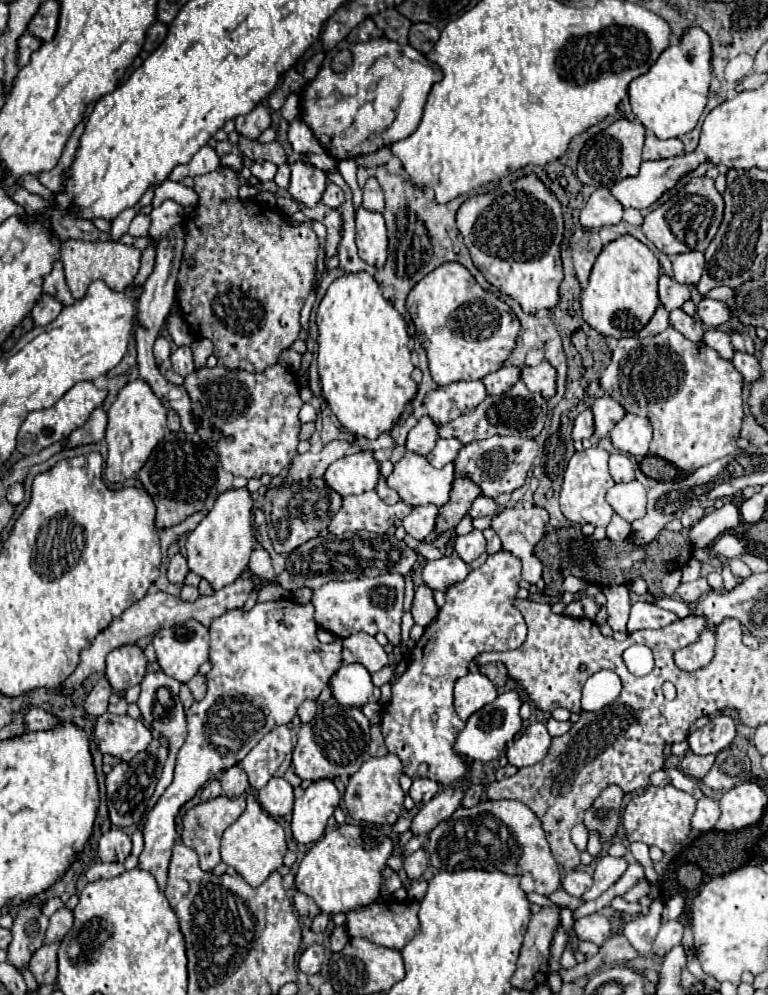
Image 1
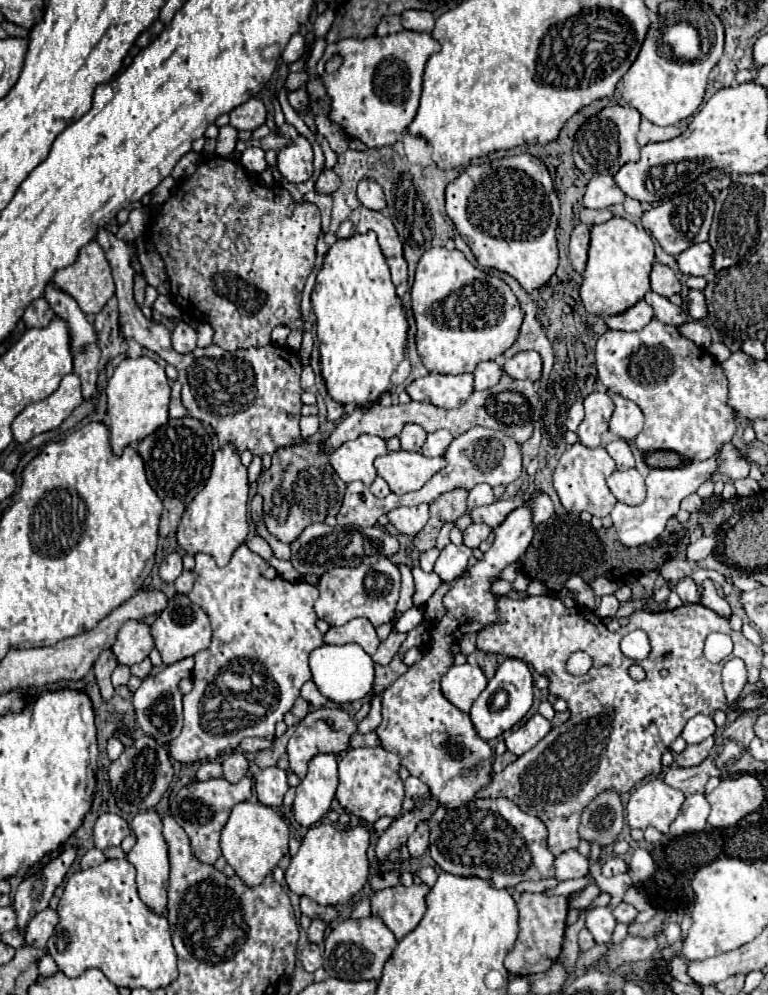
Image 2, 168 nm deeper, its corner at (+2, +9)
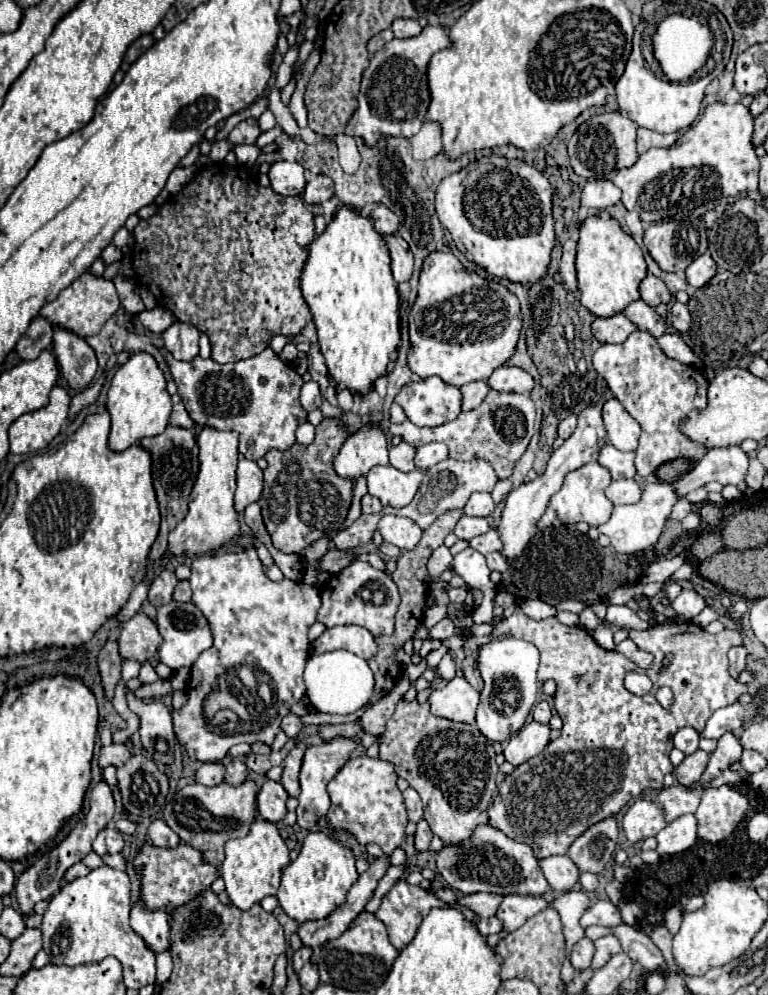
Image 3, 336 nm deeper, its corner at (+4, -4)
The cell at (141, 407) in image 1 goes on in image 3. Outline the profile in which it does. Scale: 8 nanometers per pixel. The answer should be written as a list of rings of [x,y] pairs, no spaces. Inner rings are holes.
[[[131,354],[131,358],[117,368],[109,394],[107,394],[107,410],[111,414],[111,432],[109,432],[109,448],[115,452],[127,450],[131,444],[137,444],[145,436],[157,436],[169,424],[171,414],[171,396],[165,390],[165,374],[159,368],[157,360],[147,354]]]

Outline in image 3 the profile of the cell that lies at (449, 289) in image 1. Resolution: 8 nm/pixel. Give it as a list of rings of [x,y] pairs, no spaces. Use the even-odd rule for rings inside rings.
[[[431,252],[423,260],[419,296],[409,312],[411,348],[409,368],[421,378],[439,376],[461,388],[467,382],[487,380],[515,352],[521,330],[517,296],[493,278],[481,278],[467,270],[451,252]]]

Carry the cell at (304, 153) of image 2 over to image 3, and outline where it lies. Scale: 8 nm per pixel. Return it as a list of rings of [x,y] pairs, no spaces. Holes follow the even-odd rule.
[[[275,162],[269,168],[271,188],[281,196],[299,196],[305,188],[305,170],[297,162]]]

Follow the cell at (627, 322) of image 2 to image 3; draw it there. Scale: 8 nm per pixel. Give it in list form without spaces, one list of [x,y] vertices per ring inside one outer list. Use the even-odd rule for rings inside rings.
[[[613,314],[609,318],[599,318],[595,316],[593,318],[593,324],[591,324],[591,330],[593,330],[593,336],[595,340],[599,342],[609,342],[609,344],[617,344],[617,342],[623,342],[627,340],[627,336],[631,332],[635,332],[635,324],[631,324],[623,314]]]

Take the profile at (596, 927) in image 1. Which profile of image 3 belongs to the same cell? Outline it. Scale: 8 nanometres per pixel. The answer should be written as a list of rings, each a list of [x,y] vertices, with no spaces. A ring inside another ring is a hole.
[[[603,936],[603,938],[595,940],[595,956],[593,956],[591,968],[593,970],[603,968],[609,962],[609,958],[619,952],[621,952],[621,944],[619,944],[619,940],[615,940],[615,936]]]

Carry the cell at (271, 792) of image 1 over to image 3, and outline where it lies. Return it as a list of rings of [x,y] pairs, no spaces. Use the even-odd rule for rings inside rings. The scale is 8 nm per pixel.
[[[267,780],[257,794],[257,810],[259,810],[261,818],[267,822],[273,822],[273,824],[281,822],[287,814],[287,808],[285,808],[287,798],[289,796],[279,782]]]

